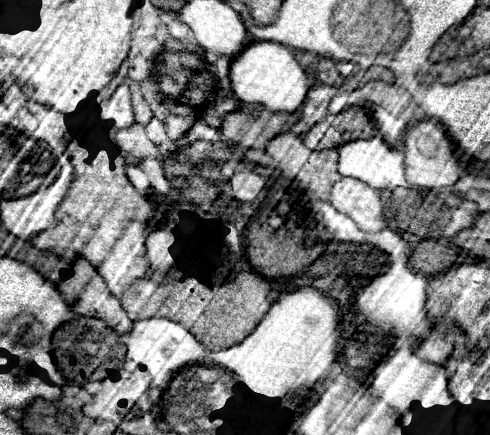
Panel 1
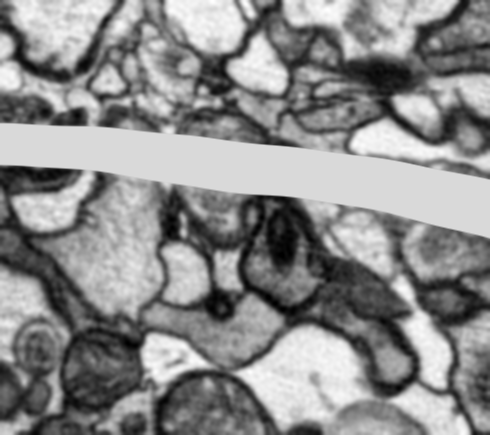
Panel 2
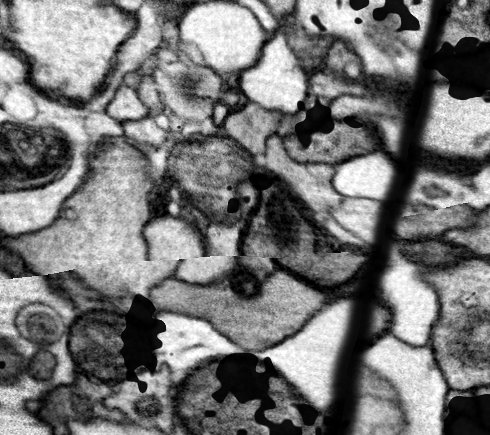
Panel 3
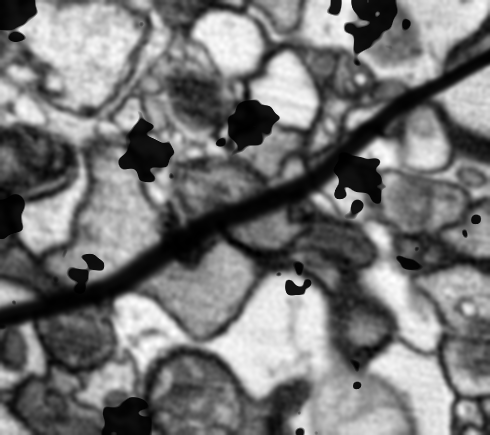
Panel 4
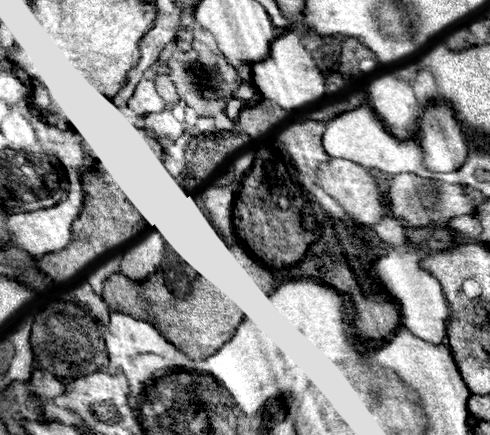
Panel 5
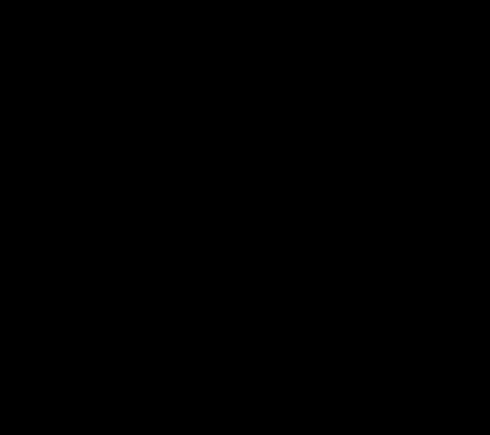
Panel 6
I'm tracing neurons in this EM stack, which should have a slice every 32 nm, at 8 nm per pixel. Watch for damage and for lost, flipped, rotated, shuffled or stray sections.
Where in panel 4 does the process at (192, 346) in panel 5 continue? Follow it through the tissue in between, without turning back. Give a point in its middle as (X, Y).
(200, 300)

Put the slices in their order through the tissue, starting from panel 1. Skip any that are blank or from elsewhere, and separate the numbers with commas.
1, 4, 5, 3, 2

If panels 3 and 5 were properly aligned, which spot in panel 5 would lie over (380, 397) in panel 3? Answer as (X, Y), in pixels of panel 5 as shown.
(406, 401)

